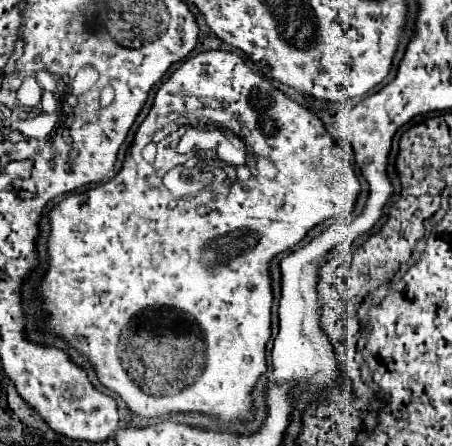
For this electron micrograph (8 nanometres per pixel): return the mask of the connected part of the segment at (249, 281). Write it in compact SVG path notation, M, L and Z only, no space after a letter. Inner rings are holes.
M202 51L196 57L186 59L170 75L170 79L166 83L162 83L162 87L156 91L154 105L152 105L150 113L146 115L146 119L140 123L140 127L134 135L134 141L126 153L120 173L106 185L98 185L86 193L76 193L72 197L66 197L50 211L50 239L48 239L50 267L48 267L46 279L40 287L44 307L50 313L50 331L62 335L70 345L74 345L78 351L82 351L92 361L100 383L106 385L108 389L112 389L114 393L118 393L126 401L126 405L142 417L160 417L160 415L180 411L180 413L216 415L220 419L220 425L228 425L234 419L250 419L250 403L252 403L250 393L252 393L258 377L266 371L266 343L272 335L272 329L270 329L272 287L270 287L270 277L268 277L268 261L274 255L278 255L280 251L286 251L286 249L298 245L304 239L304 235L314 225L322 223L324 219L336 217L336 215L348 217L354 209L358 193L360 193L360 183L358 183L354 167L350 163L350 157L346 155L346 151L340 145L336 145L332 141L332 137L324 129L322 121L314 113L310 113L302 105L298 105L292 99L288 99L286 95L282 95L264 77L260 77L256 71L252 71L240 55L230 53L230 51ZM202 107L224 109L232 115L238 115L244 123L248 123L248 129L252 135L252 145L258 151L258 155L264 155L266 159L270 159L276 165L276 169L278 169L276 179L266 181L266 189L264 189L264 193L260 193L260 197L252 197L252 201L224 201L224 205L212 205L212 199L188 201L188 197L186 199L172 197L172 193L168 193L168 189L164 189L164 183L160 181L160 177L152 169L152 165L148 165L148 161L144 161L142 149L148 143L152 143L152 137L158 129L164 129L166 125L170 125L170 121L174 121L190 111L202 109Z

